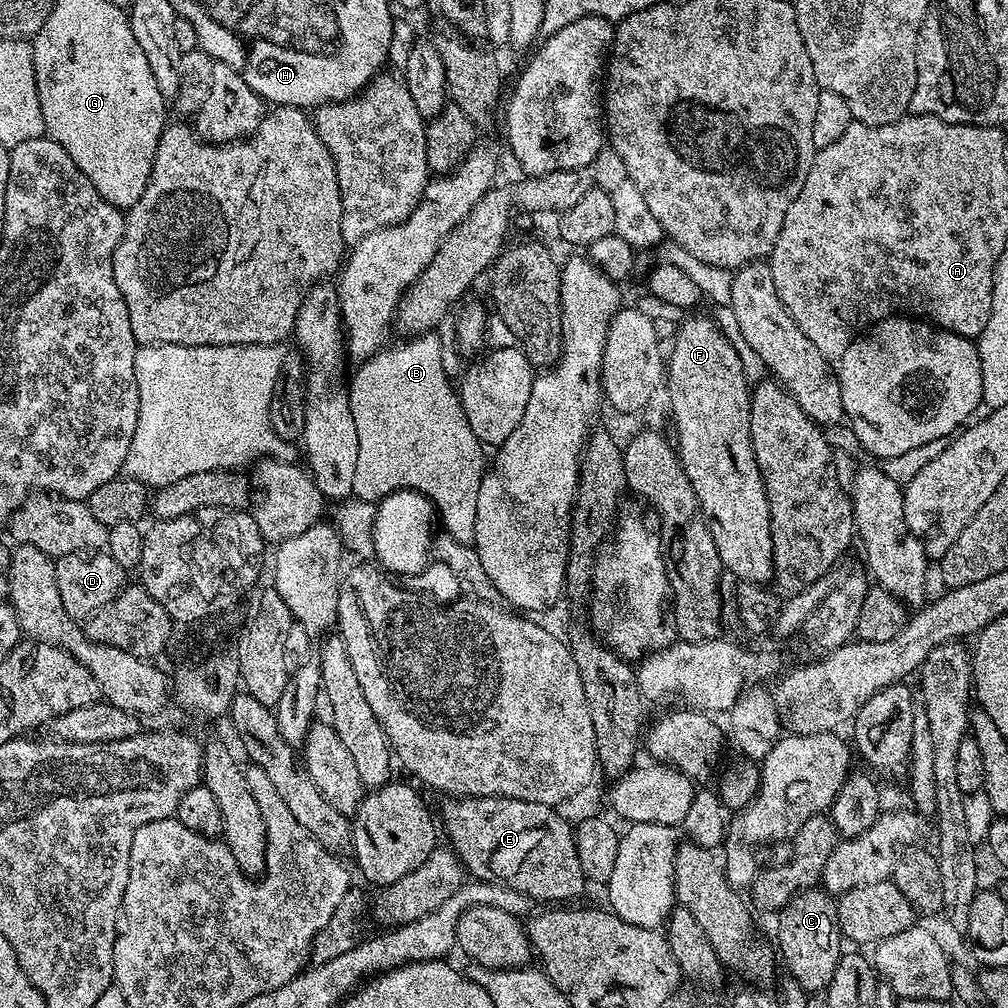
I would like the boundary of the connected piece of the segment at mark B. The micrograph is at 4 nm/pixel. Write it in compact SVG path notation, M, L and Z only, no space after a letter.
M435 331L424 333L423 336L414 336L403 341L405 344L396 344L385 347L383 350L363 361L356 372L356 377L352 380L352 385L347 385L348 401L350 410L354 414L354 430L358 430L358 470L354 470L354 486L352 487L352 496L357 500L369 500L380 502L392 493L397 493L400 489L412 489L426 495L432 492L428 498L436 496L435 502L431 507L435 511L440 511L440 520L444 523L443 531L452 536L460 543L471 545L474 541L474 518L478 514L478 486L482 482L486 471L486 456L484 460L485 445L481 444L474 430L470 430L470 422L464 413L464 407L460 404L460 397L453 381L448 375L448 371L442 366L442 346L440 345L440 336Z

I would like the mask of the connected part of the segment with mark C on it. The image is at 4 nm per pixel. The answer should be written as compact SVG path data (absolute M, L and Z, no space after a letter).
M808 888L798 893L777 915L776 948L781 961L793 978L808 994L823 991L834 976L844 948L839 929L835 899L822 888Z

